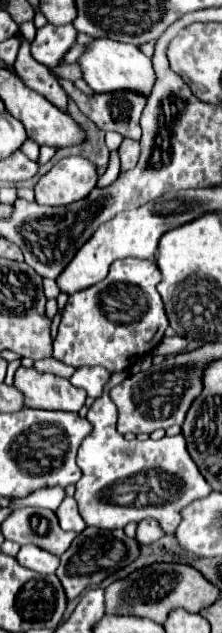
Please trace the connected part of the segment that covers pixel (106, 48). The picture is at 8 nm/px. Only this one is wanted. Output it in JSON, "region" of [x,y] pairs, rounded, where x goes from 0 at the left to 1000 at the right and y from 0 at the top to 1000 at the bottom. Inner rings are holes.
{"region":[[[441,60],[414,70],[396,70],[396,79],[378,88],[360,88],[351,101],[378,114],[378,126],[441,148],[586,142],[586,145],[613,145],[622,152],[667,155],[685,148],[685,139],[703,130],[703,114],[685,107],[685,95],[667,88],[649,88],[604,70]]]}

